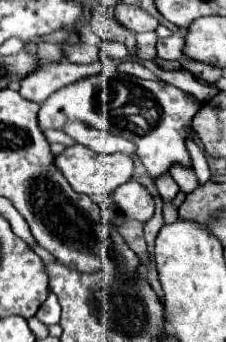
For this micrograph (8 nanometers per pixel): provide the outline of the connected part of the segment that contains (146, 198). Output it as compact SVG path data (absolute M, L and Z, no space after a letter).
M135 180L125 182L123 186L119 186L113 194L111 200L119 206L119 210L133 220L139 222L147 222L153 216L153 196Z

